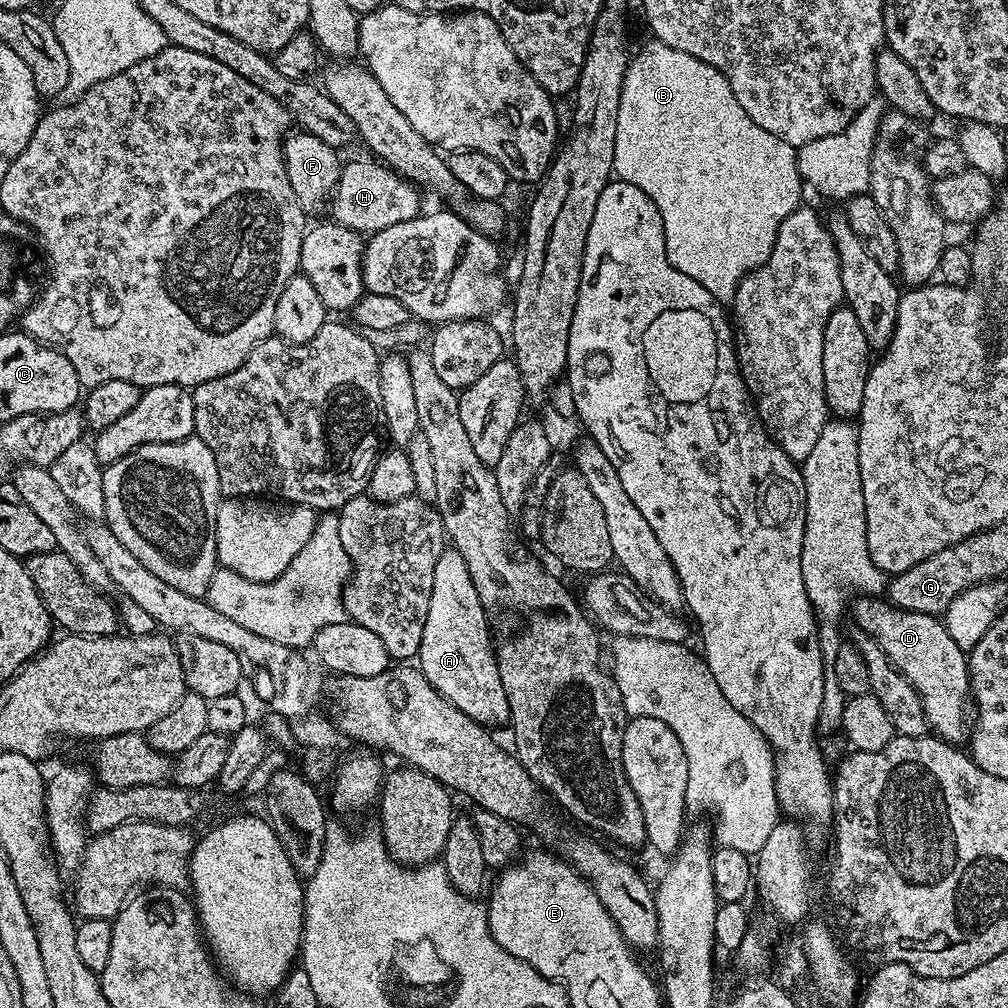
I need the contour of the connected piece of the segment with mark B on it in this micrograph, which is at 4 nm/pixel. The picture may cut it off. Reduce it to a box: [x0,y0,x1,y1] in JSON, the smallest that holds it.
[613,42,802,302]

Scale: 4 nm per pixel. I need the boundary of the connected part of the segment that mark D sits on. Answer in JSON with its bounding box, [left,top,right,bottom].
[850,594,970,745]

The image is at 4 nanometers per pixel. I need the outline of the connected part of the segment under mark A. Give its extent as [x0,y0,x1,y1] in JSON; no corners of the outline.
[418,547,510,726]

